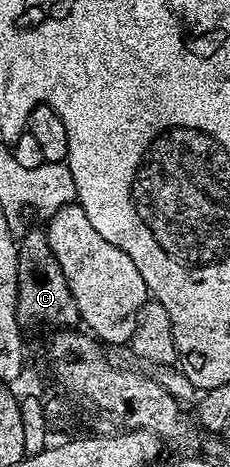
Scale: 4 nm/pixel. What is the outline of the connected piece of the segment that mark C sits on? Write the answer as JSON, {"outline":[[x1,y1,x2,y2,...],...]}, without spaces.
{"outline":[[46,228,31,229,18,238,17,291,19,292,19,316,31,325,55,325,51,327,75,327,80,324,77,303,69,291,69,283,49,247]]}

